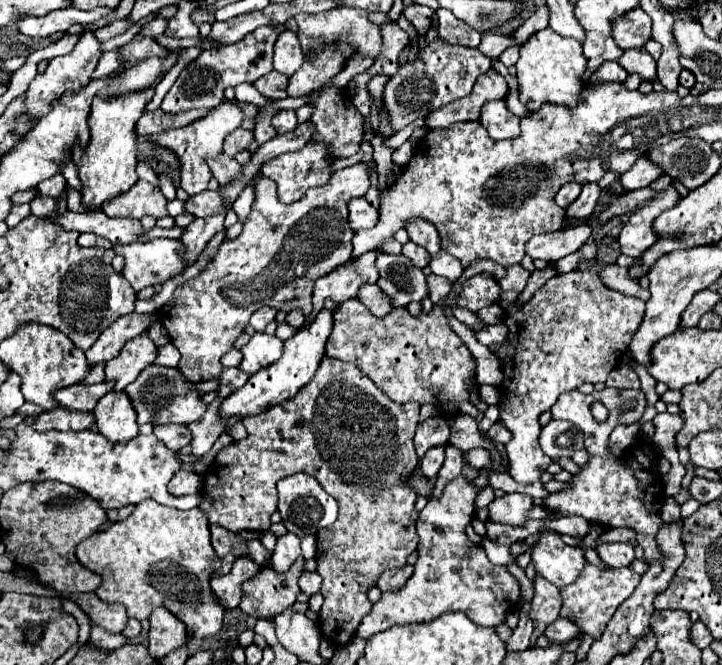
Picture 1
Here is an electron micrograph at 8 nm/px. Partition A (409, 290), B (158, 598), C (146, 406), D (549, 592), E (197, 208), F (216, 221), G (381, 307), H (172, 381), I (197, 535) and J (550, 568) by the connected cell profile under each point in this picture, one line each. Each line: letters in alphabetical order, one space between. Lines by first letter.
A
B I
C H
D
E
F
G
J

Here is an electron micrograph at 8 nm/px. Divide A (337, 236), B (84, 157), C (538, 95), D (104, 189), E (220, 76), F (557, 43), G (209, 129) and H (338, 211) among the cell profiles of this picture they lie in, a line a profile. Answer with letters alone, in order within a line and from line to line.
A H
B D
C F
E
G

